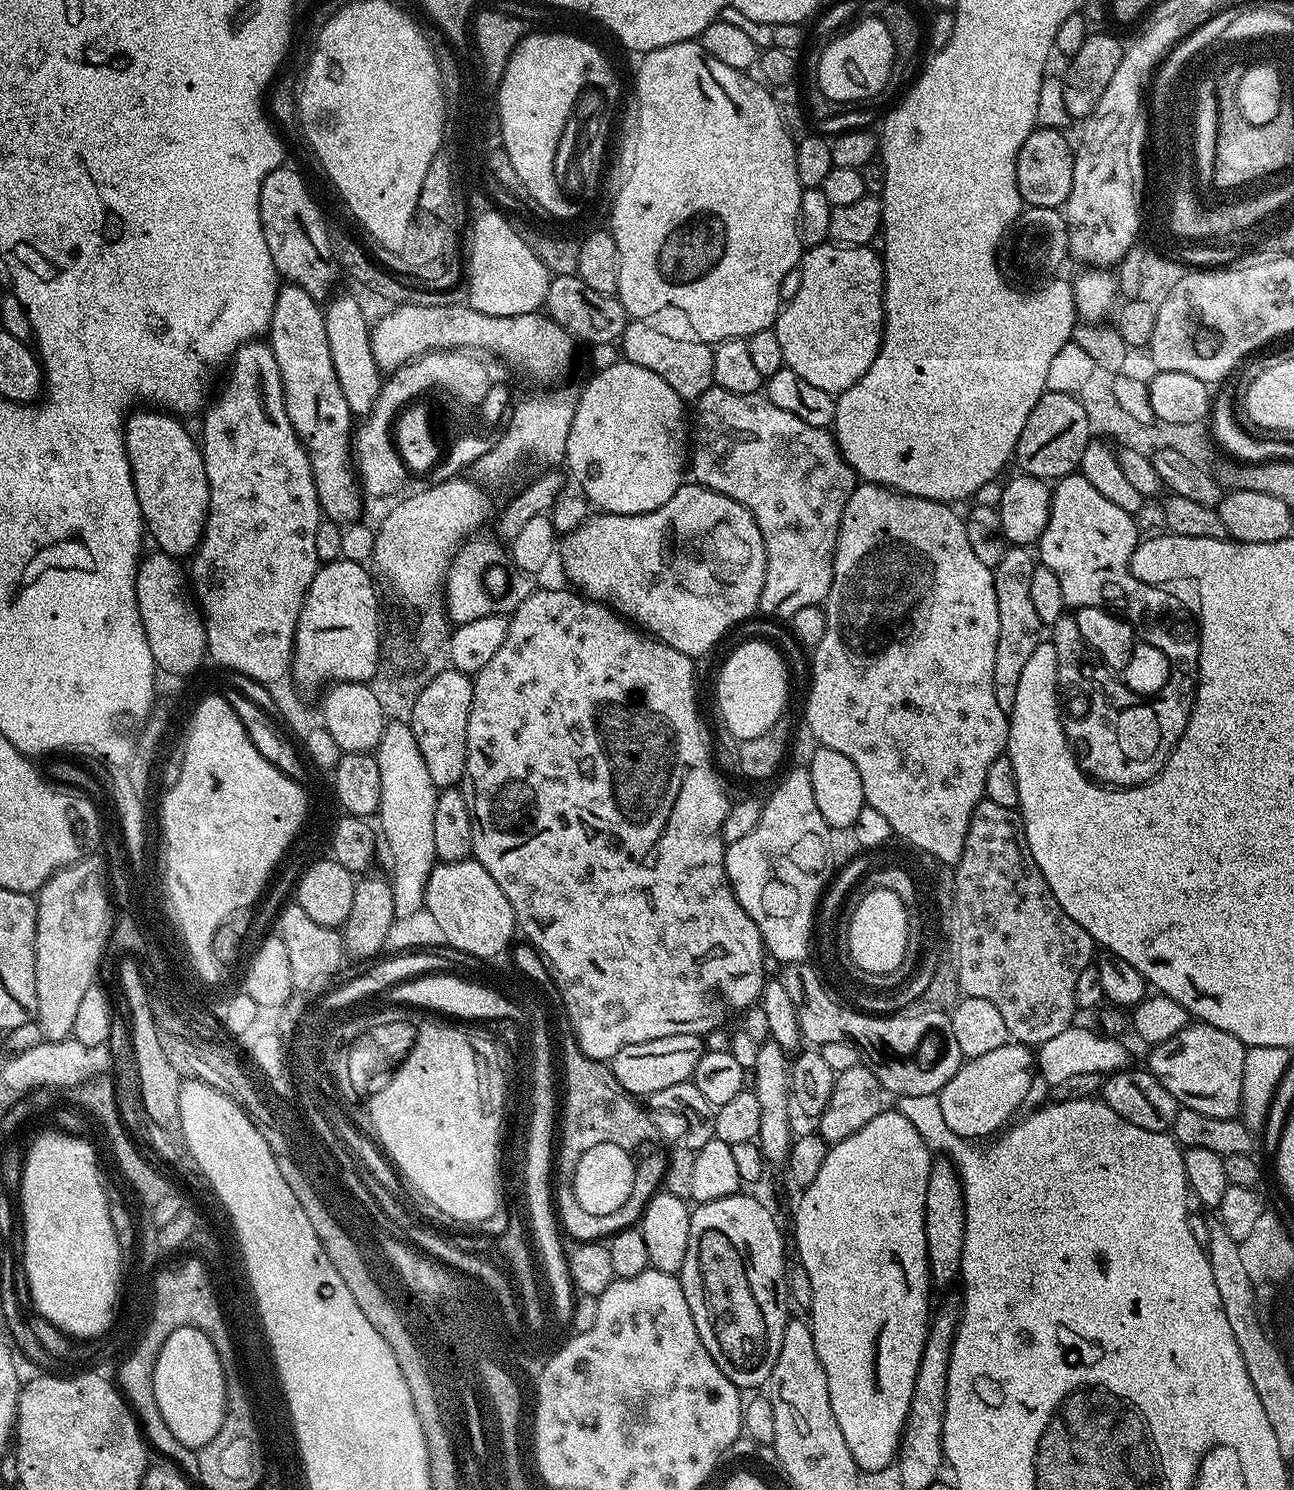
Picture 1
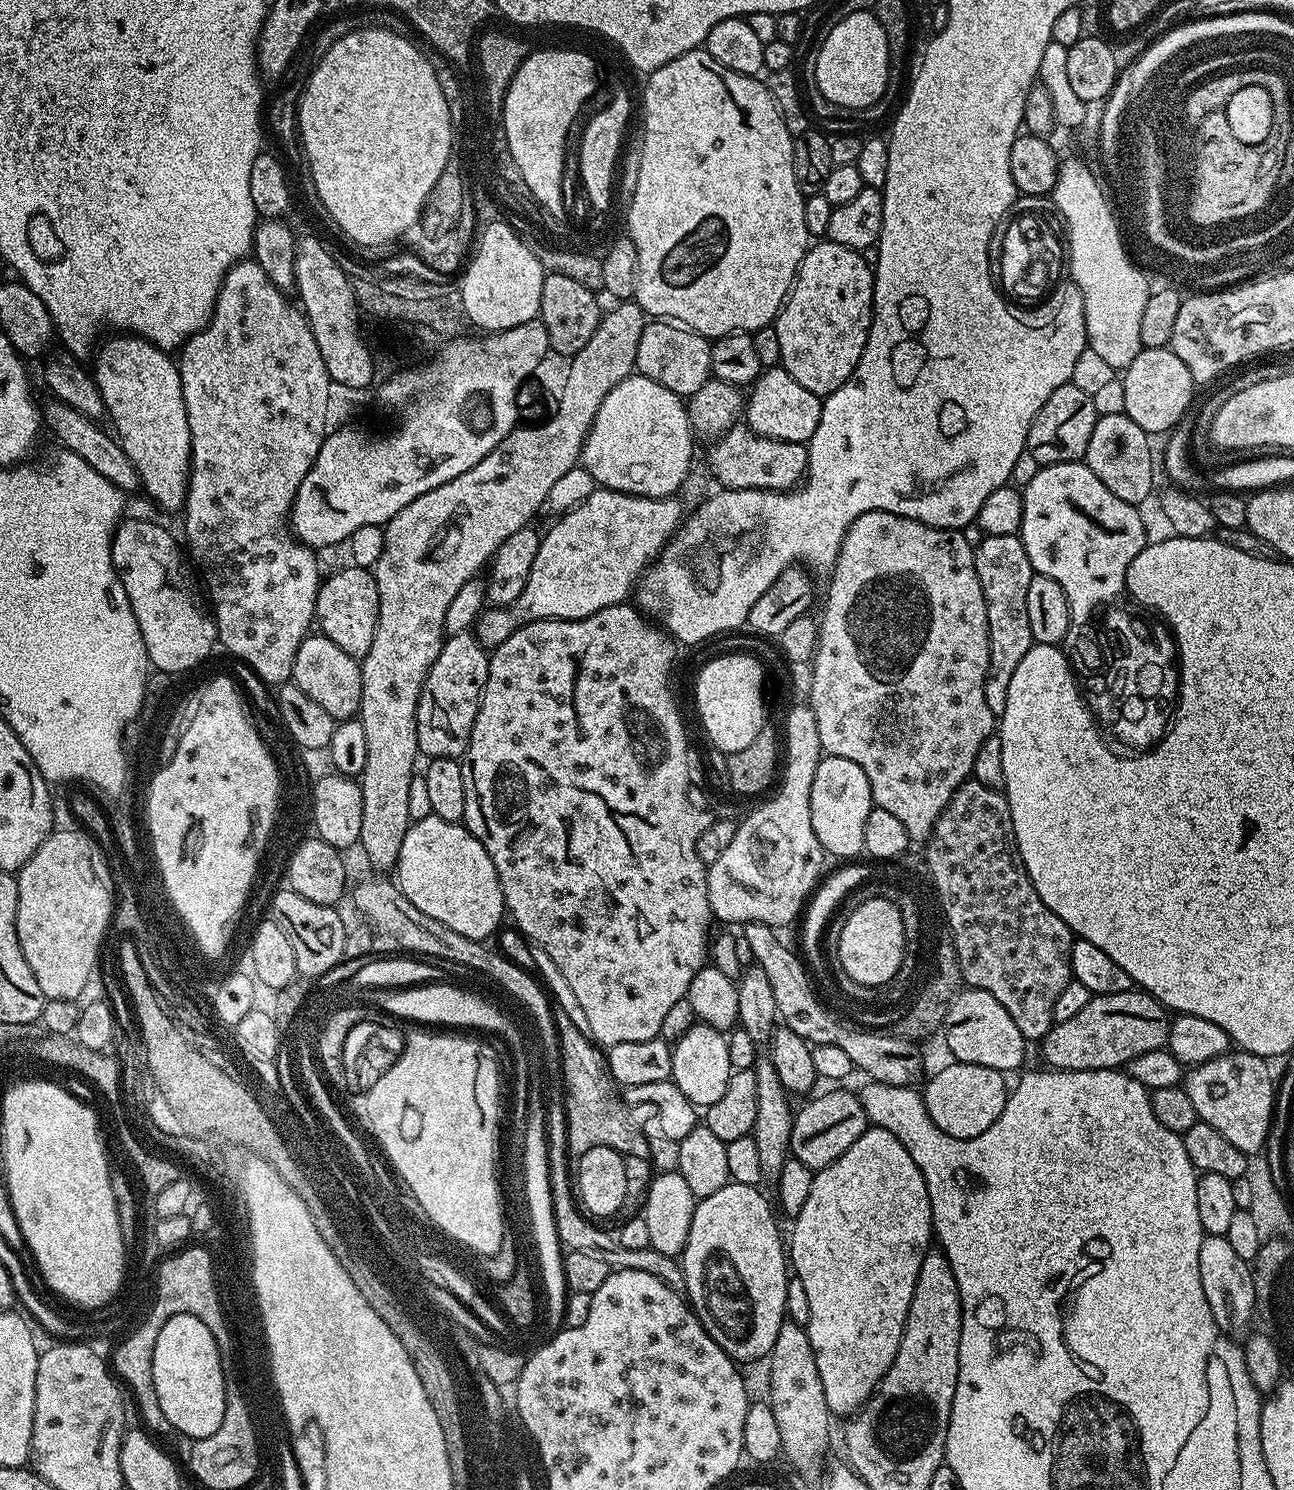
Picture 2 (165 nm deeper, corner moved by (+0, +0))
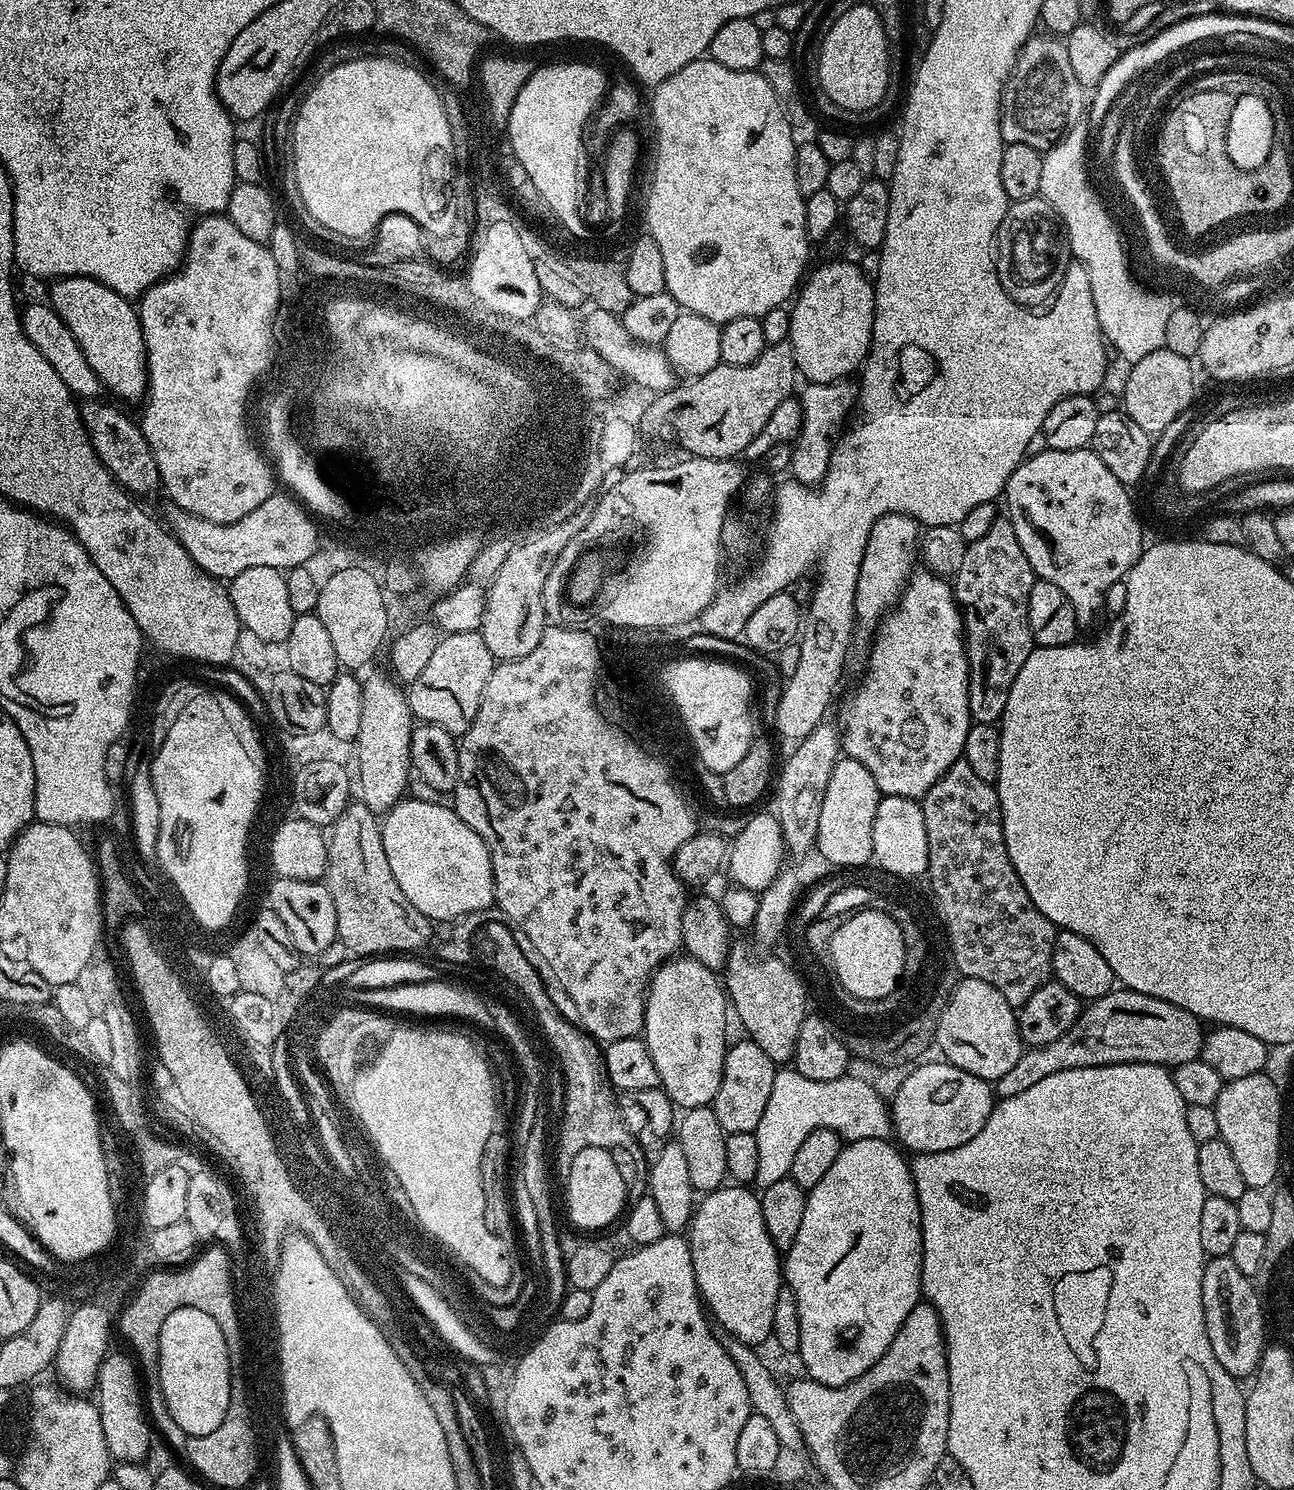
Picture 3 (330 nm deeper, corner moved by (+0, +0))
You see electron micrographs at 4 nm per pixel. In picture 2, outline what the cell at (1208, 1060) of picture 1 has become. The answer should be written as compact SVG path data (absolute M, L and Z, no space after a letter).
M1229 1050L1223 1056L1187 1069L1182 1081L1184 1092L1194 1102L1197 1117L1214 1126L1222 1138L1238 1146L1247 1157L1265 1151L1272 1130L1272 1114L1276 1103L1277 1085L1268 1069L1269 1061L1243 1050Z

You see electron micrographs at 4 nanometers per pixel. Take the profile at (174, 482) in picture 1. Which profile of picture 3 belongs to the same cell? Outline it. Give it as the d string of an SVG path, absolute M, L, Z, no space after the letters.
M62 276L53 284L52 308L74 334L101 385L124 400L143 401L148 390L148 351L137 305L94 278Z

